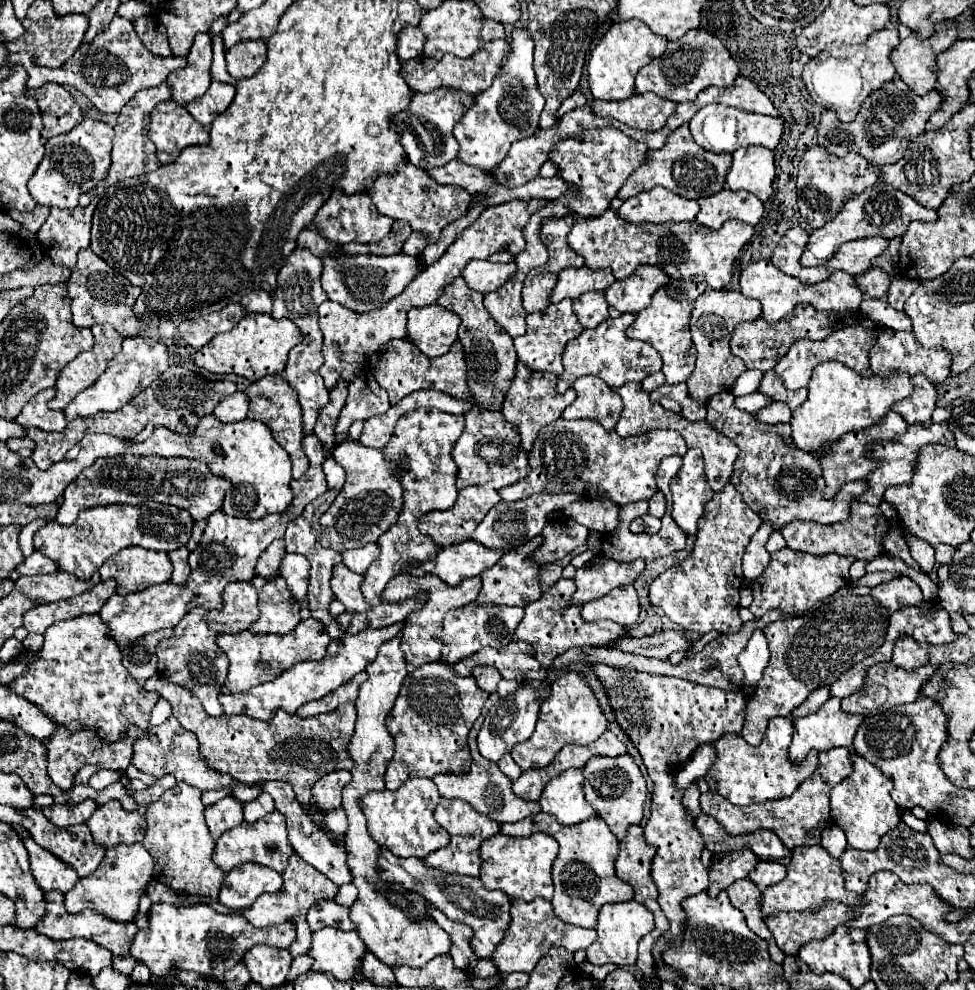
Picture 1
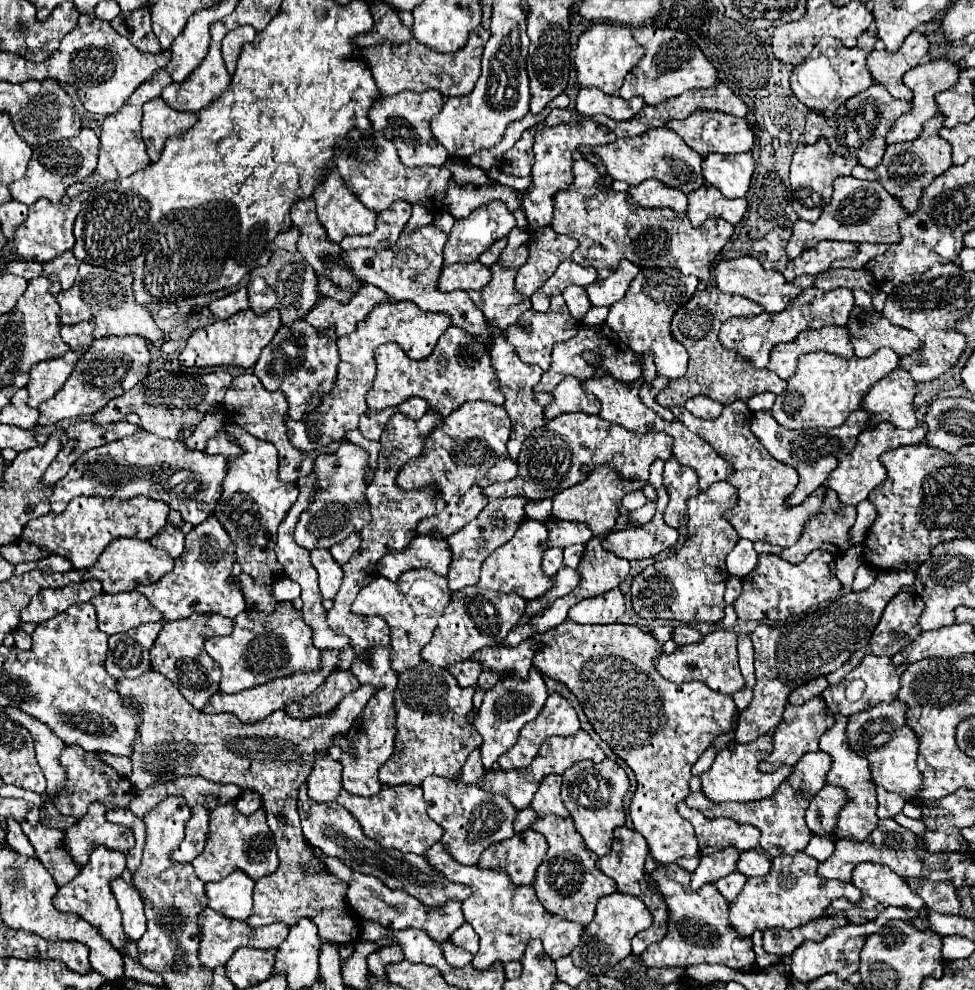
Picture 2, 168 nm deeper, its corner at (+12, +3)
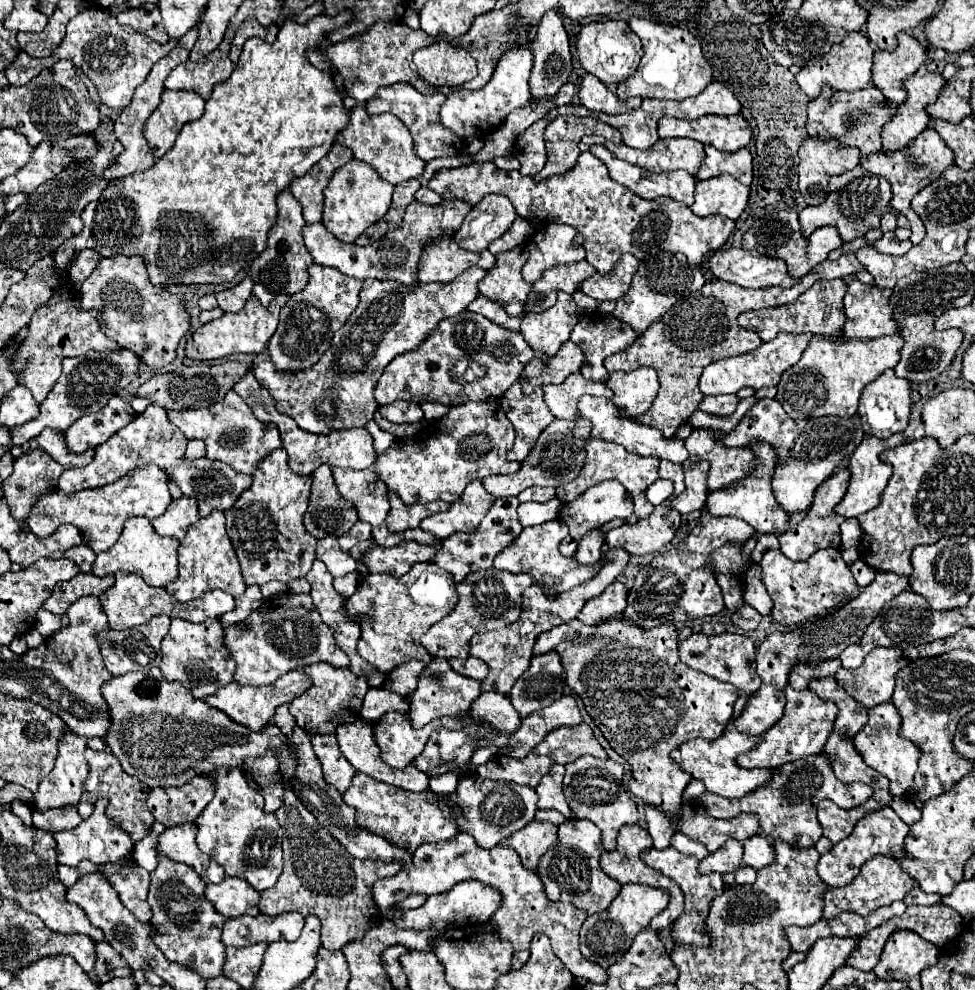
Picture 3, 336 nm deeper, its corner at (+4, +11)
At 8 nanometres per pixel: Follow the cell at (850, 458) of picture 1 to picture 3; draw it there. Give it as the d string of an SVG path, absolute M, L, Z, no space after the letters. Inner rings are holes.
M758 400L742 418L742 422L730 432L712 432L716 440L724 446L746 446L754 442L768 442L776 456L778 466L772 474L772 490L776 502L788 512L804 512L814 498L814 490L842 464L842 460L850 458L856 446L862 442L864 432L860 428L858 416L852 418L806 418L794 420L790 418L778 400Z

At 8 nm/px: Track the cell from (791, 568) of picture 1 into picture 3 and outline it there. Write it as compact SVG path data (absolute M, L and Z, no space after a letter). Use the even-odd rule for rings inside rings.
M840 548L818 550L810 556L810 560L804 562L792 562L780 550L766 550L760 560L760 566L762 582L774 602L772 618L784 626L794 626L824 612L830 612L838 606L844 606L858 588L850 568L842 560Z

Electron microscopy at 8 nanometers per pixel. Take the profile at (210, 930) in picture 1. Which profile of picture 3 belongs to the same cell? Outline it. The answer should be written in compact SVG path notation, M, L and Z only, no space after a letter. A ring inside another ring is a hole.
M298 912L280 914L276 918L260 914L260 916L238 916L232 920L226 920L222 942L224 946L250 946L258 942L294 942L304 926L304 916Z

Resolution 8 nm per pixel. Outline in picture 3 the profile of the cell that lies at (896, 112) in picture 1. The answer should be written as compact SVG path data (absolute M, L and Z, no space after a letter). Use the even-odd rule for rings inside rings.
M828 86L822 88L822 94L808 104L806 132L808 136L818 136L822 140L840 140L844 146L856 146L862 154L880 152L882 126L896 114L894 106L882 106L884 96L876 86L856 90L856 92L836 92Z

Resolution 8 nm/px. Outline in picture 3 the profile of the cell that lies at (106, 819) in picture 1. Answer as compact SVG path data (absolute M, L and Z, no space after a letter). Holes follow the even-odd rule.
M102 798L94 806L92 816L82 820L76 828L64 830L64 832L54 832L54 838L58 842L58 846L56 846L58 864L78 866L82 860L90 860L94 864L108 864L108 862L120 862L126 856L130 856L130 852L132 852L130 834L118 826L112 826L112 820L106 816L106 806L108 806L108 800Z

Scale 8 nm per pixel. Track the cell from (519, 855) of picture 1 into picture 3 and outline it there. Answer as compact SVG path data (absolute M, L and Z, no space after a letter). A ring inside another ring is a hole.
M532 822L528 828L514 832L508 836L508 840L502 840L500 846L514 848L524 864L524 868L536 870L538 858L556 842L556 832L558 826L552 822Z

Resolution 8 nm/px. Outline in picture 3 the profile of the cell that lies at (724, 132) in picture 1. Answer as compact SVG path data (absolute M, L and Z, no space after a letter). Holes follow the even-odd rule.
M742 114L734 116L702 116L696 120L678 120L664 116L658 122L658 136L660 138L694 138L702 144L712 144L724 152L738 152L740 148L748 146L752 138L752 128L744 120Z

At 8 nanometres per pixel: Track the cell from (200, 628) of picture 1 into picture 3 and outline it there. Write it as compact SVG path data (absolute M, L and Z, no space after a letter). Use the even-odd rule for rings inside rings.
M174 618L168 634L162 640L162 664L164 680L180 682L196 698L206 698L214 694L220 686L234 682L236 662L224 644L224 630L220 620L206 620L202 624L192 624L180 618Z

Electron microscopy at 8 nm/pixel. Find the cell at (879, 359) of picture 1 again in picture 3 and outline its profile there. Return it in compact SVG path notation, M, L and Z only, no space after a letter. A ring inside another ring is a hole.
M846 276L844 280L848 286L844 296L844 334L848 338L872 340L898 332L889 304L892 289L862 284L856 276Z

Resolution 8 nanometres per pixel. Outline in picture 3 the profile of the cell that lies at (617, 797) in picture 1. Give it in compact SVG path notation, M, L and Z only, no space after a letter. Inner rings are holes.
M580 756L574 762L566 764L564 774L564 796L566 802L578 820L592 820L602 830L602 844L606 850L616 848L618 830L624 824L636 824L638 822L638 810L636 802L626 794L622 788L622 776L624 768L614 760L598 760L594 756Z

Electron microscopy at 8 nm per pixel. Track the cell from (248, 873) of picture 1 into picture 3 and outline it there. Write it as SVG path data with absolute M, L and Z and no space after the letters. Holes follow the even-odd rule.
M226 876L224 882L220 884L208 884L204 890L204 896L214 904L216 912L220 912L226 918L260 914L256 890L240 878Z

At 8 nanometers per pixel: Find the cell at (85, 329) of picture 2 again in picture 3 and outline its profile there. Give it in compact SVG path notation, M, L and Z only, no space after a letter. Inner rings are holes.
M58 290L58 296L50 298L46 304L36 308L32 314L32 322L28 326L28 334L20 344L20 356L16 358L16 374L20 376L18 384L26 386L36 402L42 402L54 382L58 380L58 358L66 356L84 356L88 350L107 353L119 349L119 345L108 340L100 330L98 310L82 310L80 298L72 290ZM84 340L84 342L82 342Z

